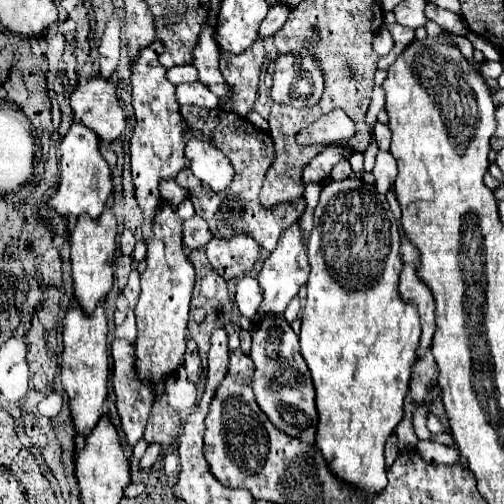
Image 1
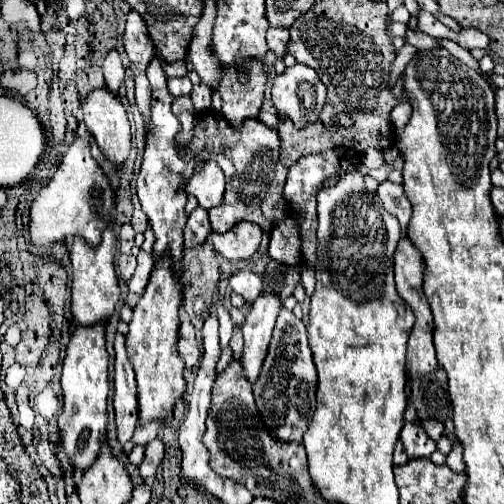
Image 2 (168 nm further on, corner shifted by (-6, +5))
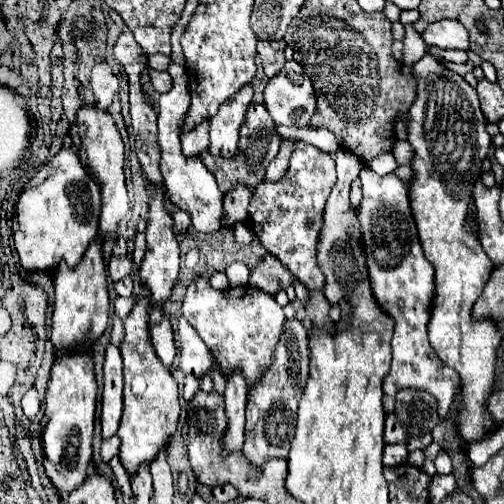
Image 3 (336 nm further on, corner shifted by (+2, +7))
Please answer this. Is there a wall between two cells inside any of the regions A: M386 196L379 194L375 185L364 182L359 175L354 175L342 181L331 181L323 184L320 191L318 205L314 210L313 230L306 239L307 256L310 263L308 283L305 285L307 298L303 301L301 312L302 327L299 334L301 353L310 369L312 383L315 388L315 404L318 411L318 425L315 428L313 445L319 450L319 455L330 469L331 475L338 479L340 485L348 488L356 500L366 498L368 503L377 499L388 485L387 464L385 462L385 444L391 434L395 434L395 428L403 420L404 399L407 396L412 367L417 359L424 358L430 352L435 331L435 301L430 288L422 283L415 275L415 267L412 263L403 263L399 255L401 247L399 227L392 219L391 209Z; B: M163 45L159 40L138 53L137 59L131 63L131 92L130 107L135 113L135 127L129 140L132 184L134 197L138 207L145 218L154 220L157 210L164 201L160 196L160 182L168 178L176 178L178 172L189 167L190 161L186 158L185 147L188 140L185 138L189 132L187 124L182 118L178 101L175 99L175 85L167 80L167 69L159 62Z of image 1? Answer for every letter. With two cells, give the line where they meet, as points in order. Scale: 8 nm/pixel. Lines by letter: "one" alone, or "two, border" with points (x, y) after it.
A: two, border (403, 263), (397, 294), (417, 310), (420, 323), (415, 349), (417, 358)
B: one

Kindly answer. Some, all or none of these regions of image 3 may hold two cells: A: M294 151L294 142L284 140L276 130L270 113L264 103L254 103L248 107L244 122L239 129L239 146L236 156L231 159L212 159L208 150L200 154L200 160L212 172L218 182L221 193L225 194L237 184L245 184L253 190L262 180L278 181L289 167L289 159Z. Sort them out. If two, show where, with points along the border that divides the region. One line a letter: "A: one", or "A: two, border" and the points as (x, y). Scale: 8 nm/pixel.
A: two, border (285, 140), (279, 145), (277, 153), (265, 169), (265, 179)

